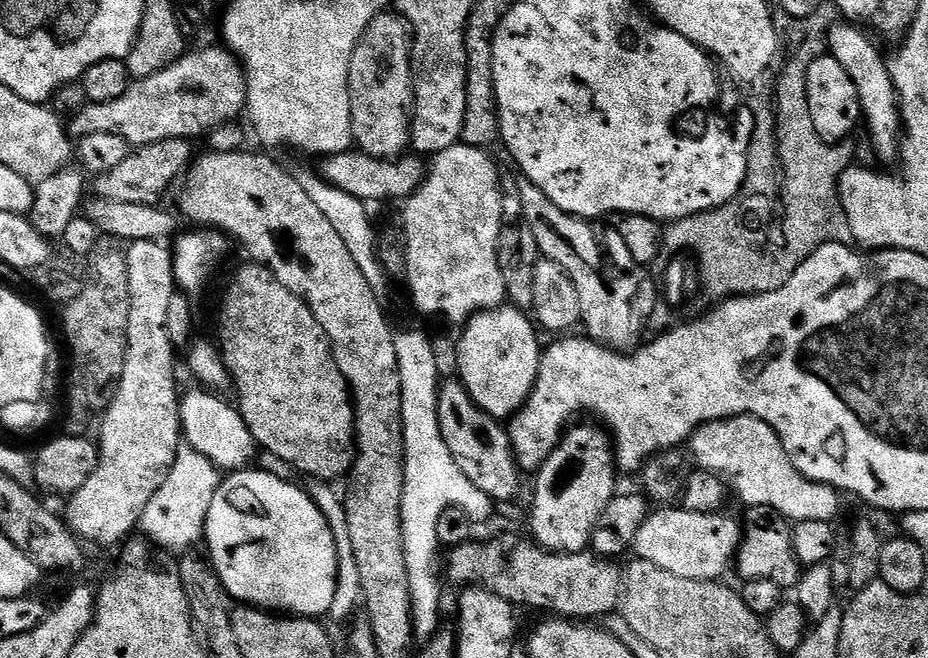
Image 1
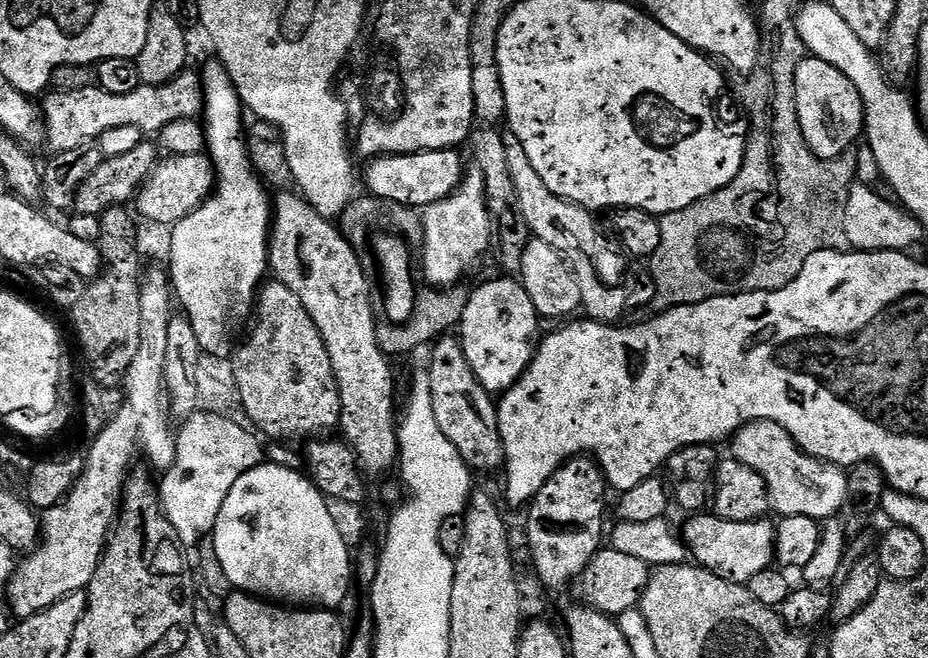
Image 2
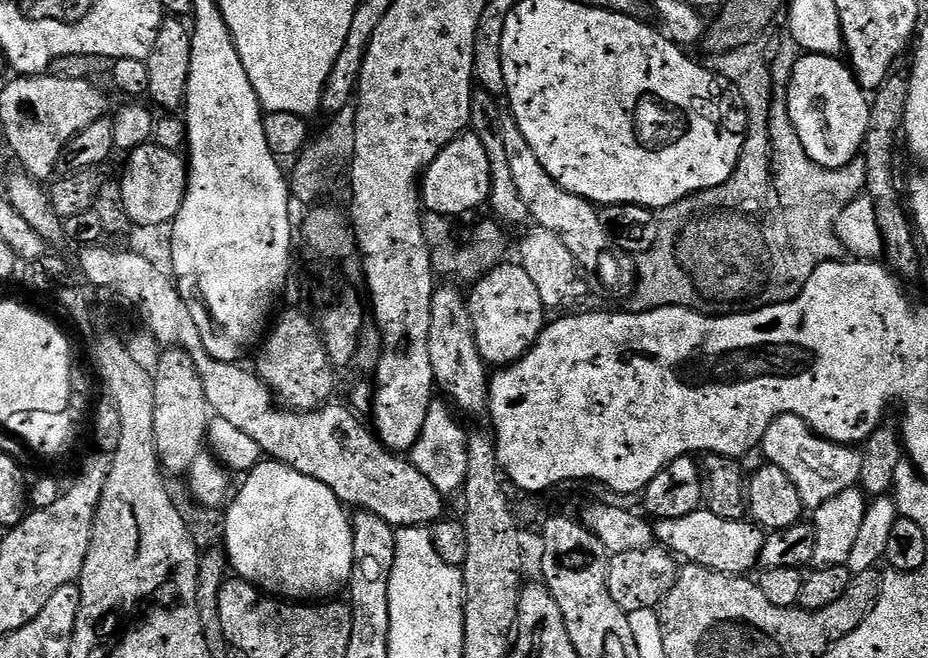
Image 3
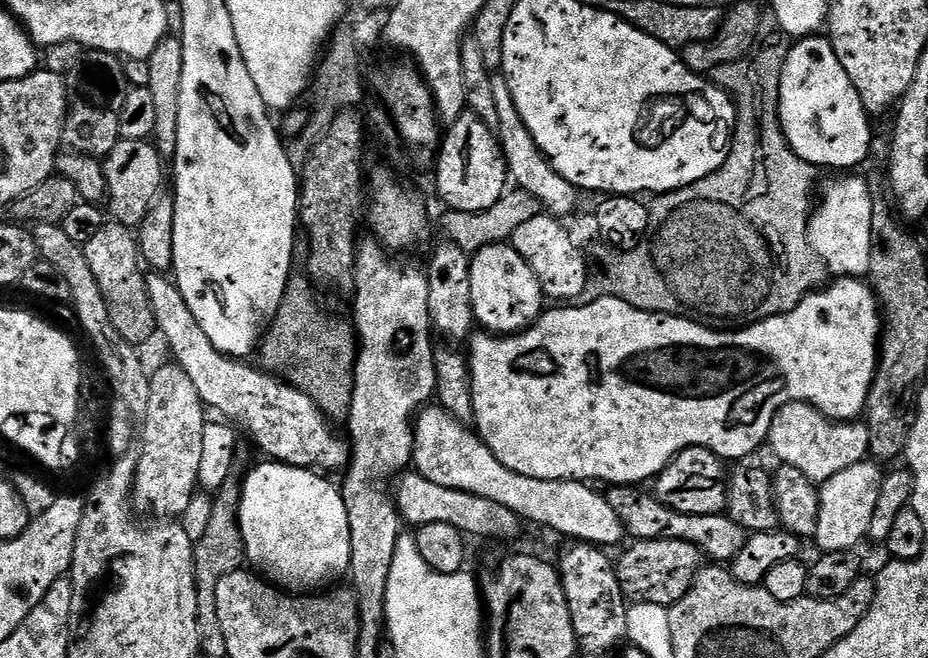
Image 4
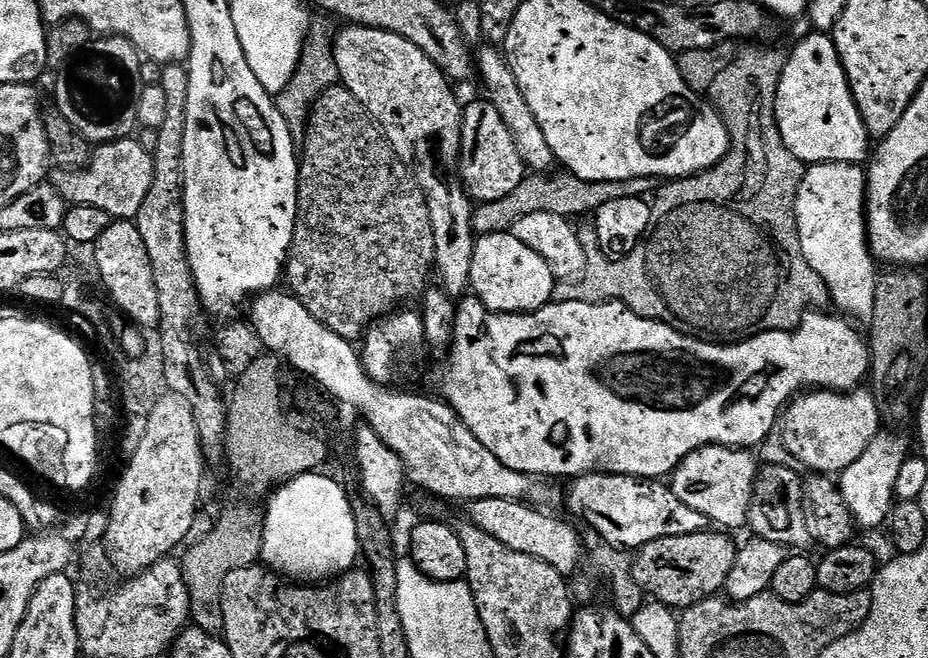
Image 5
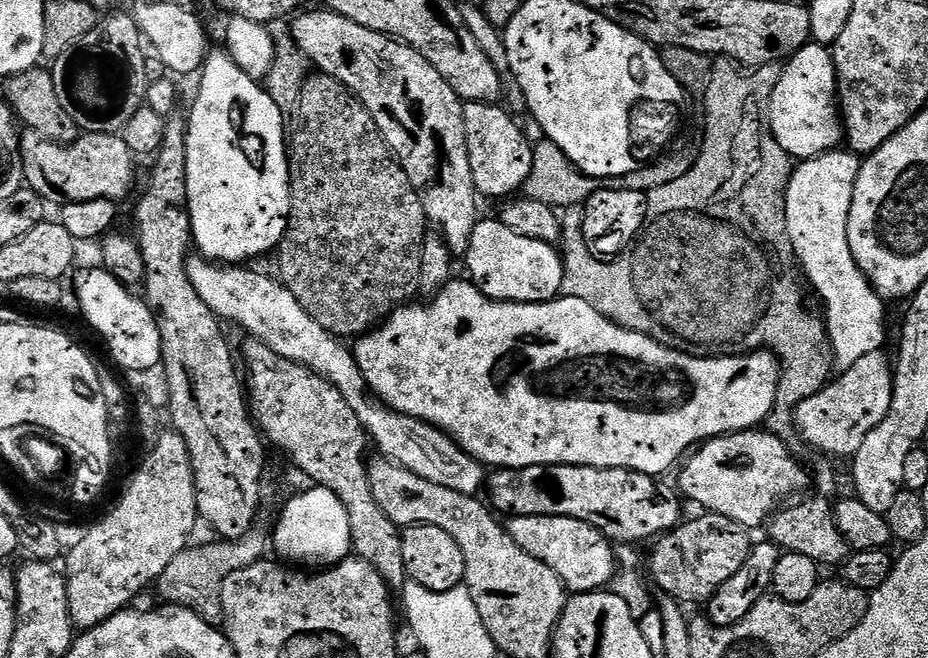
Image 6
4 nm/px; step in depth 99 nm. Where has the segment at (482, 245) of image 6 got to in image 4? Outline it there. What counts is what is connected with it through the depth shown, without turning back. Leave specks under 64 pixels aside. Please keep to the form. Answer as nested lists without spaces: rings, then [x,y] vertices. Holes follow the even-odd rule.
[[[511,243],[491,244],[471,257],[470,298],[477,325],[485,332],[514,336],[540,319],[546,308],[546,297],[534,270],[512,248]]]

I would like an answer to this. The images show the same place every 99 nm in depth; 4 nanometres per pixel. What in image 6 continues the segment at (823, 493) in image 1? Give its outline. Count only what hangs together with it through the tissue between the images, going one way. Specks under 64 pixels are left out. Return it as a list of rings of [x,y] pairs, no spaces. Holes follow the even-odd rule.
[[[883,351],[866,354],[866,358],[854,362],[854,366],[839,373],[821,392],[806,398],[806,402],[798,405],[796,431],[799,439],[805,440],[808,448],[816,448],[833,458],[839,458],[839,456],[851,458],[858,450],[862,450],[862,442],[866,442],[866,434],[870,434],[870,430],[874,430],[874,426],[878,426],[878,422],[882,422],[890,410],[894,368],[891,363],[888,365],[888,360],[884,355]]]

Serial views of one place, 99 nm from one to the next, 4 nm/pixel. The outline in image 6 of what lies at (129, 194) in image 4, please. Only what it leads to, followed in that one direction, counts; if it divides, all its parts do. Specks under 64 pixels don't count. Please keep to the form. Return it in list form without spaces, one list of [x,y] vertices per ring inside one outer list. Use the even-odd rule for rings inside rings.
[[[25,131],[20,137],[20,153],[24,158],[24,179],[27,187],[51,201],[51,196],[61,196],[64,202],[90,202],[91,200],[115,200],[123,202],[136,180],[137,157],[124,141],[123,135],[111,132],[90,132],[81,134],[72,144],[55,144],[40,139],[37,132]]]

